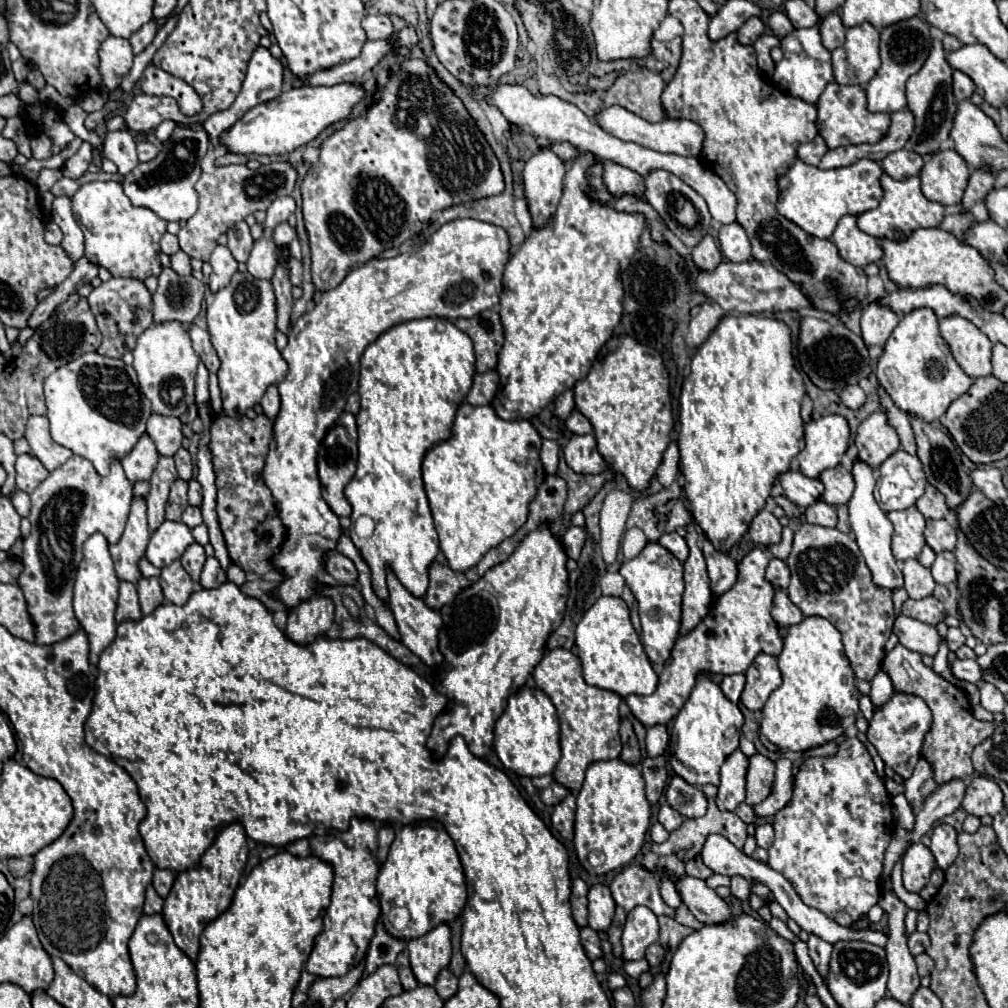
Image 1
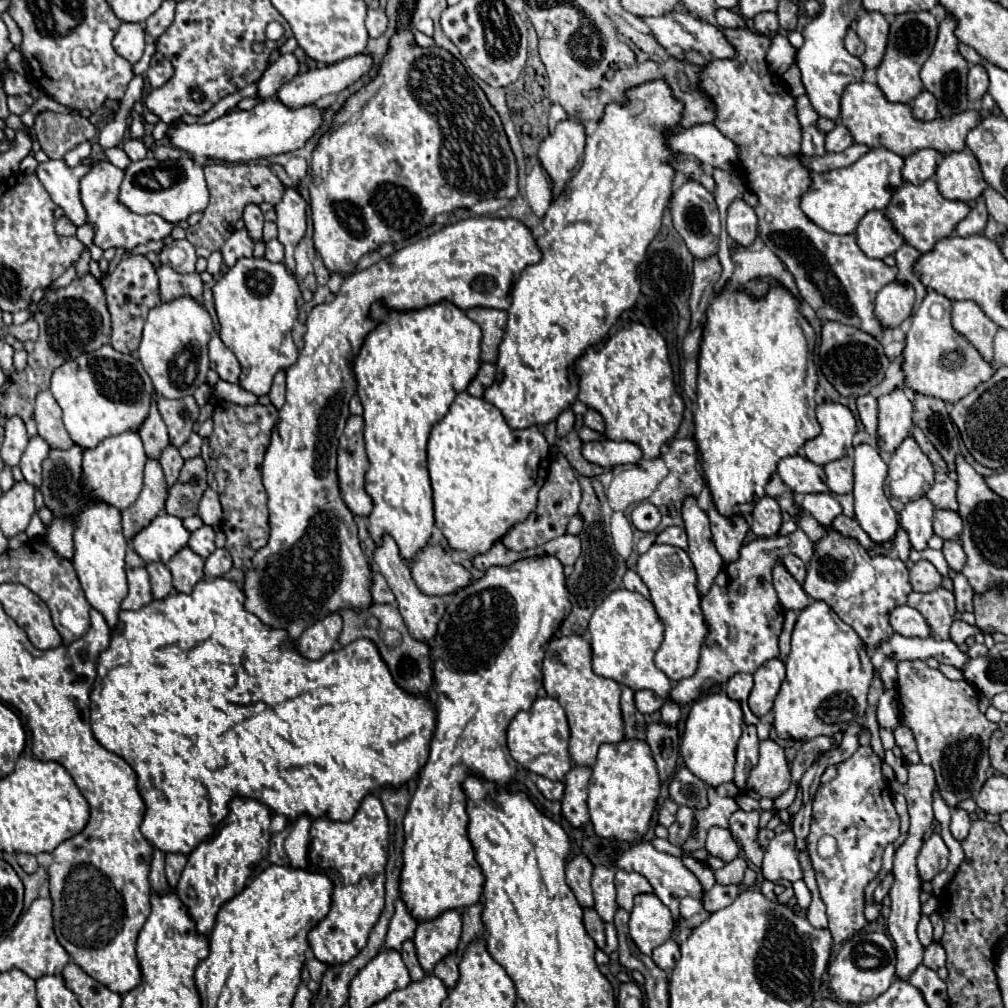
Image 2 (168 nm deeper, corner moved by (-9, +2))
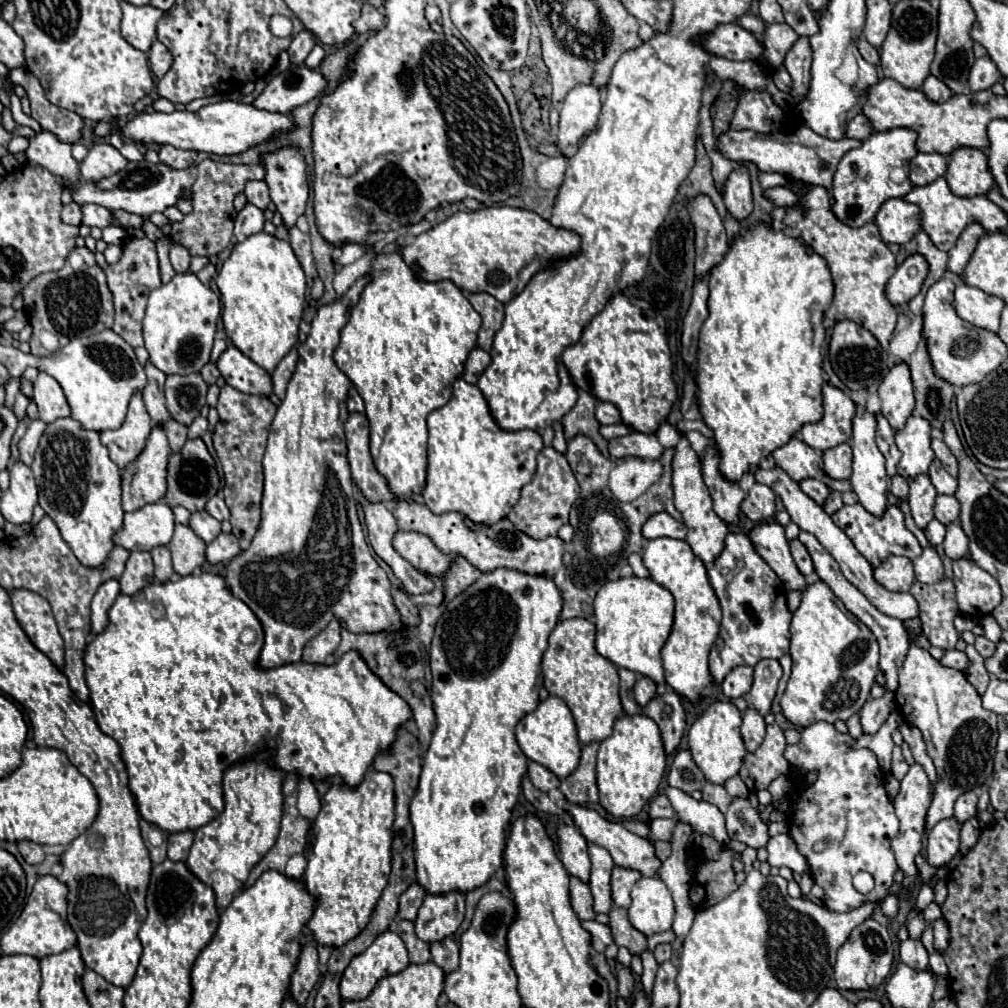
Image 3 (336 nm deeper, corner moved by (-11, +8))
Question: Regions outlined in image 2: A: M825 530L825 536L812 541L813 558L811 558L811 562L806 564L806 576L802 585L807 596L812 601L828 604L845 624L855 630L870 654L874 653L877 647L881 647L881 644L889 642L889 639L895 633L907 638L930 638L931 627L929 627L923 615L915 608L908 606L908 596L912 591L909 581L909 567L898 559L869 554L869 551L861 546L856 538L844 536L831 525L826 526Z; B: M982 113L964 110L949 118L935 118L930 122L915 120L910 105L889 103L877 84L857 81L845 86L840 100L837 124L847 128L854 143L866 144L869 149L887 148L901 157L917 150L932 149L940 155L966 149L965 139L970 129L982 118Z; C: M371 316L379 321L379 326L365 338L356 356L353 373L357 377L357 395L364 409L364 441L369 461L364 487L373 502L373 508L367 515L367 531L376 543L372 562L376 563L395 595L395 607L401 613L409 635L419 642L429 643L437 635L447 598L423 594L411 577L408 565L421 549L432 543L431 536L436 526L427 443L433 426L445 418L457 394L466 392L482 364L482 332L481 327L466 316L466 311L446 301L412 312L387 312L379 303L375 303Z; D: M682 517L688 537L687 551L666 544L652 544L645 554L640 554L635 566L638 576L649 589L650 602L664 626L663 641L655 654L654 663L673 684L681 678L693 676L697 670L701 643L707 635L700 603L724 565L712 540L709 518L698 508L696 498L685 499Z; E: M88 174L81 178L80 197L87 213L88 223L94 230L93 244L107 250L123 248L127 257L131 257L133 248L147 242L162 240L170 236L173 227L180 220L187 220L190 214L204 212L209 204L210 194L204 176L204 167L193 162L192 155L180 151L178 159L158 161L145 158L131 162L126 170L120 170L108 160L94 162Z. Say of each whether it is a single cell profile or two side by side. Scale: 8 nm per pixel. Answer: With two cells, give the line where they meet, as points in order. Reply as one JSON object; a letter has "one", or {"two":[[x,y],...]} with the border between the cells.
{"A":{"two":[[907,605],[897,606],[890,613],[889,621],[895,632]]},"B":"one","C":{"two":[[376,547],[381,545],[382,539],[388,535],[395,542],[399,555],[407,563]]},"D":{"two":[[686,551],[695,570],[696,589],[702,596]]},"E":{"two":[[124,170],[118,193],[120,200],[135,213],[158,213],[176,224]]}}

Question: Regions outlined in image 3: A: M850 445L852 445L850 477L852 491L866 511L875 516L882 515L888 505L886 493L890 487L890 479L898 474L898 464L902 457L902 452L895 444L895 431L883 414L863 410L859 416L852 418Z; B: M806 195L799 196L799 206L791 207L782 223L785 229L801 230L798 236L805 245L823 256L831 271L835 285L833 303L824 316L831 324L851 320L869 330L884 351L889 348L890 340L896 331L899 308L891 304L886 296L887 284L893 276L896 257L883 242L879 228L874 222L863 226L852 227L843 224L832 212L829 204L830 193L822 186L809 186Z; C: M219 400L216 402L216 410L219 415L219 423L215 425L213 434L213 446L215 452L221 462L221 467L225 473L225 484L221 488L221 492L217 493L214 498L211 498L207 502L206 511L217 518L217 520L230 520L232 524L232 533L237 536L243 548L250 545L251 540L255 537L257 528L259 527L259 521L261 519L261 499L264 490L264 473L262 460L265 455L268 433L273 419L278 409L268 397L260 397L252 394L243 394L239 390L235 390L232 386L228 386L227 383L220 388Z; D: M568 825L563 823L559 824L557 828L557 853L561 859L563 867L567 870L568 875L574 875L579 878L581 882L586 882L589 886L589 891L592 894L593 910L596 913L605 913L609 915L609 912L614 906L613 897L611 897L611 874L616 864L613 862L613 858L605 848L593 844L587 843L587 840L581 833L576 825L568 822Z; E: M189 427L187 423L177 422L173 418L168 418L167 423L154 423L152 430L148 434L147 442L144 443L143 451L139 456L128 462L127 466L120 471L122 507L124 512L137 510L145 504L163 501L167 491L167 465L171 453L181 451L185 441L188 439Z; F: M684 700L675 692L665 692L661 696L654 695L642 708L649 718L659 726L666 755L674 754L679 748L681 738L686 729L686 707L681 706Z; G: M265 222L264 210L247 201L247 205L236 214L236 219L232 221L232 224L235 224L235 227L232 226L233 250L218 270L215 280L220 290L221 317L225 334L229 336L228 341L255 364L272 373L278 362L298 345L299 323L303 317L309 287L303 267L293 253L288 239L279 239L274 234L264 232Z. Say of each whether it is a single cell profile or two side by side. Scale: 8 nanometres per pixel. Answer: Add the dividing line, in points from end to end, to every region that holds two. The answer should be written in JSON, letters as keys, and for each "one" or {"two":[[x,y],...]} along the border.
{"A":{"two":[[876,414],[875,444],[885,460],[886,474],[890,478]]},"B":"one","C":{"two":[[222,492],[224,503],[229,510],[230,519]]},"D":{"two":[[588,843],[587,853],[590,869],[586,882]]},"E":{"two":[[164,425],[168,445],[172,452]]},"F":"one","G":{"two":[[262,231],[251,233],[241,241],[234,242]]}}

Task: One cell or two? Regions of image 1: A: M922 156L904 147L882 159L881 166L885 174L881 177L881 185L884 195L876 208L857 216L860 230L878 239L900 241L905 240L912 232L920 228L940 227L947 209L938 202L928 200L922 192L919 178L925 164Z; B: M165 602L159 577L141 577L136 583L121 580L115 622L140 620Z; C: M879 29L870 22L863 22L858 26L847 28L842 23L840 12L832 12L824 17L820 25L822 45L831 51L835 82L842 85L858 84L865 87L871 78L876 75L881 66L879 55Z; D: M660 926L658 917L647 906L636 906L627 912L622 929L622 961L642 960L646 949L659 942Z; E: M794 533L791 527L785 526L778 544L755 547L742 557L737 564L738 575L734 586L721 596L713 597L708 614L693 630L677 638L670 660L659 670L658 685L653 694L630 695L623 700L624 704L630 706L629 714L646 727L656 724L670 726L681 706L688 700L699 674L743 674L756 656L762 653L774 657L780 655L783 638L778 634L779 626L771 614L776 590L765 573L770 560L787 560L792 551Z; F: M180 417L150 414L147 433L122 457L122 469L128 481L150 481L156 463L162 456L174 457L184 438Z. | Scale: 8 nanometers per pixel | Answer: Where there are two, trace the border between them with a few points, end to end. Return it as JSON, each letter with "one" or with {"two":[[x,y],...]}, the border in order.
{"A":{"two":[[885,174],[887,173],[900,180],[911,175],[918,176]]},"B":{"two":[[136,583],[136,593],[142,615]]},"C":{"two":[[847,28],[843,44],[831,51]]},"D":"one","E":"one","F":{"two":[[147,432],[154,444],[161,456]]}}

